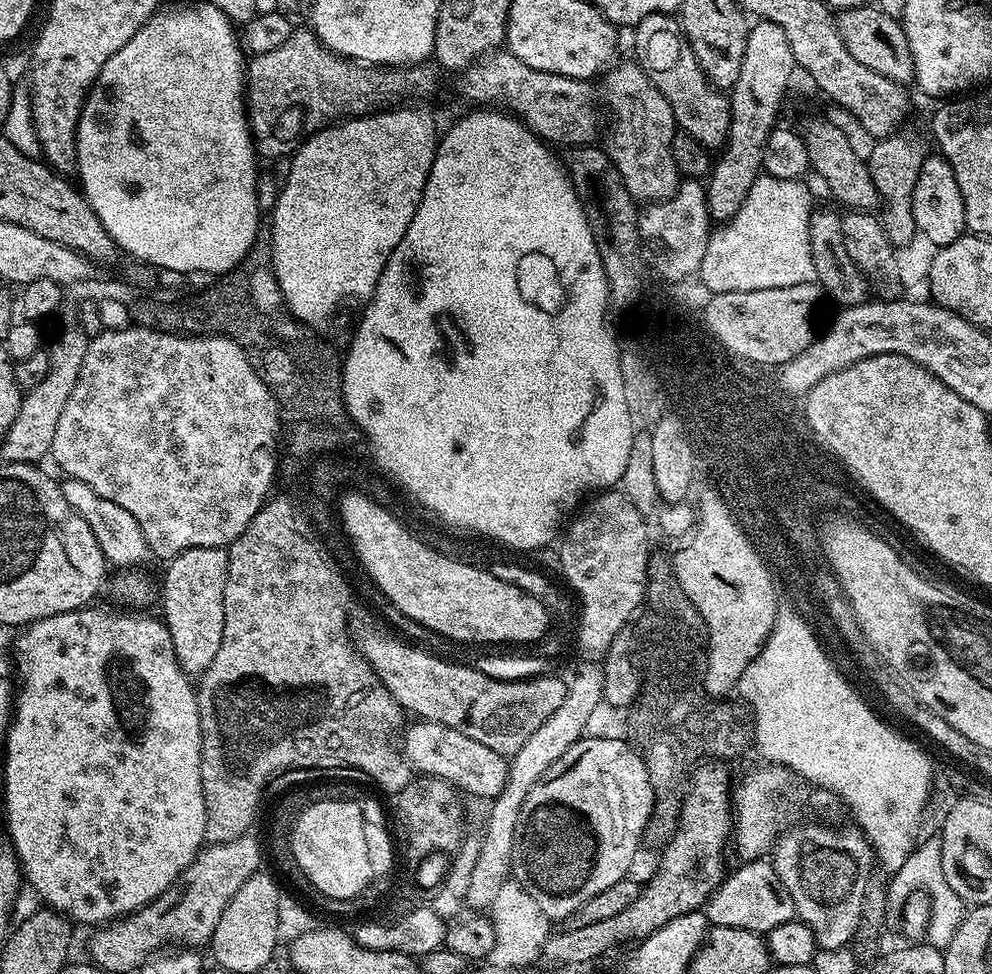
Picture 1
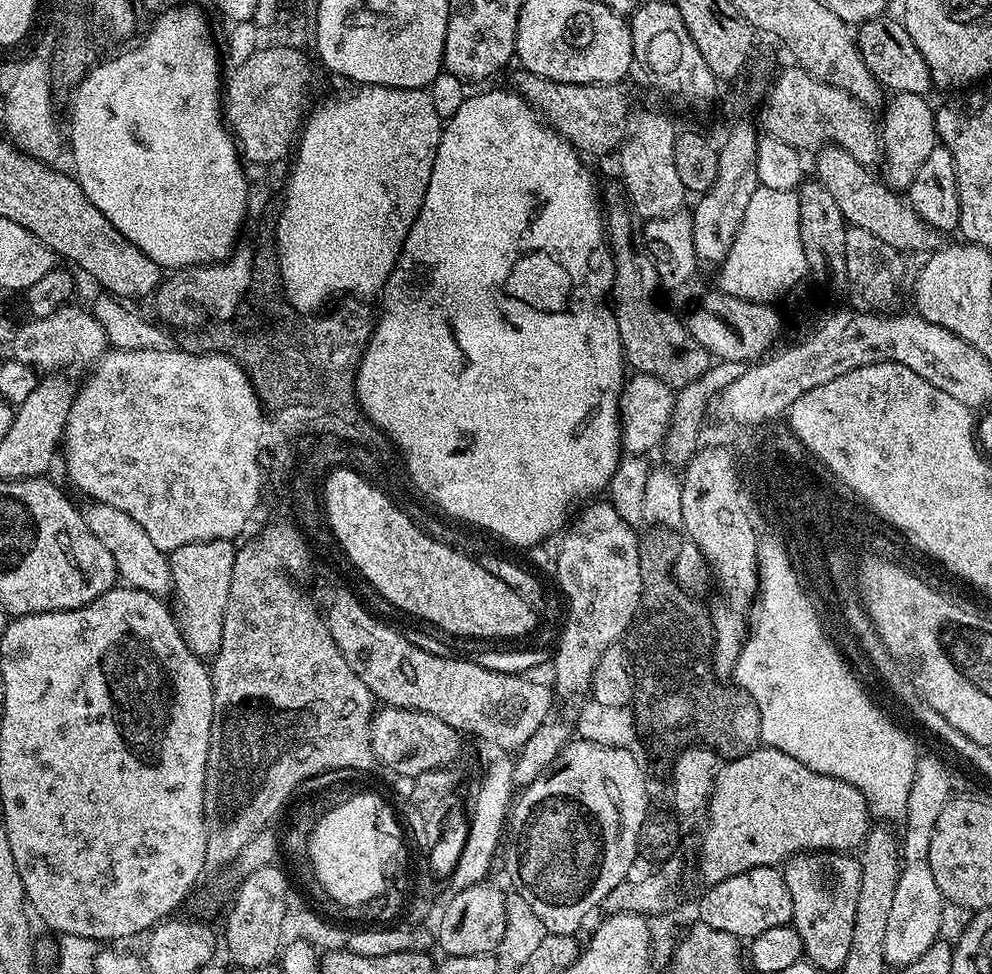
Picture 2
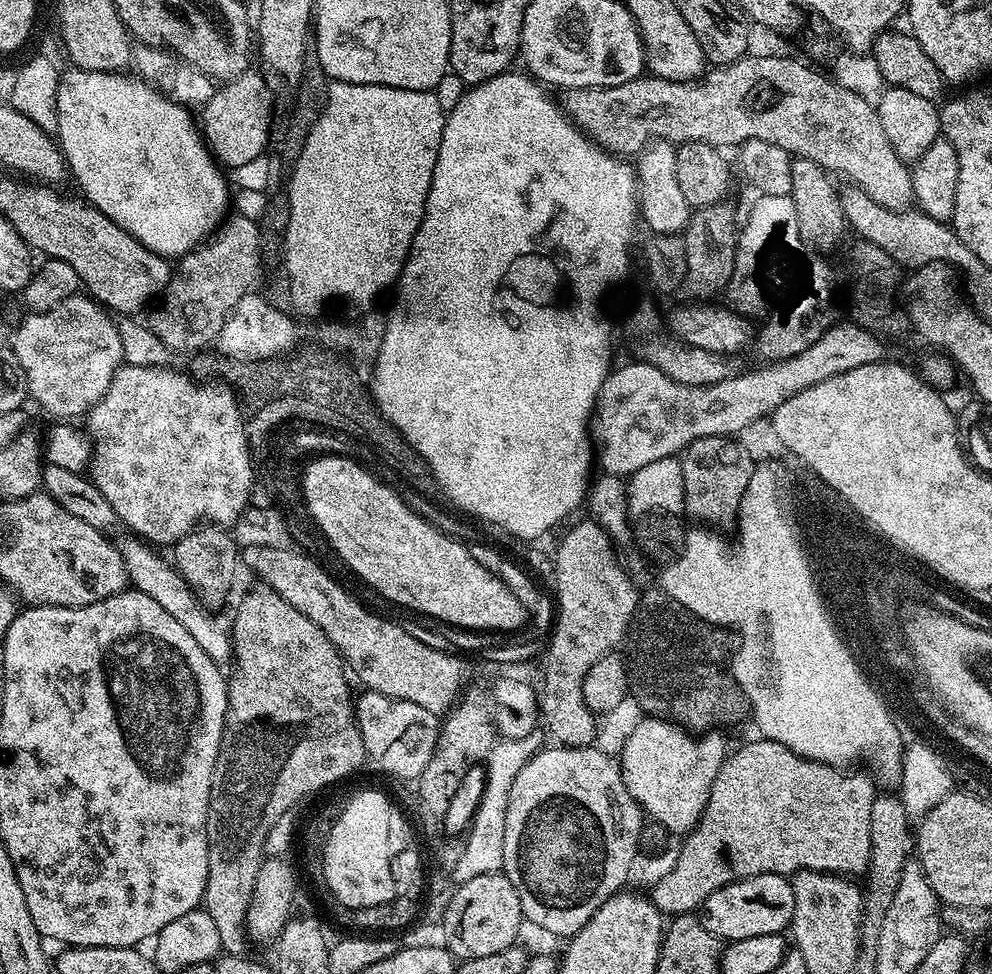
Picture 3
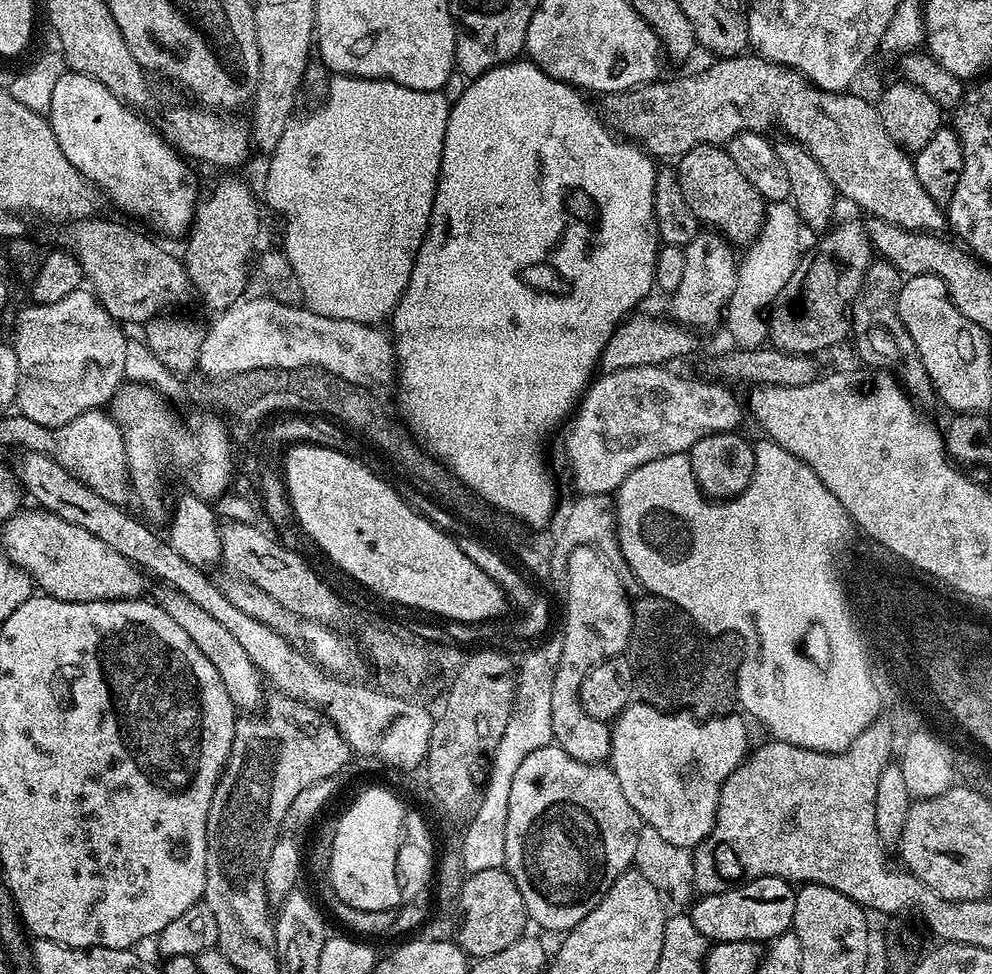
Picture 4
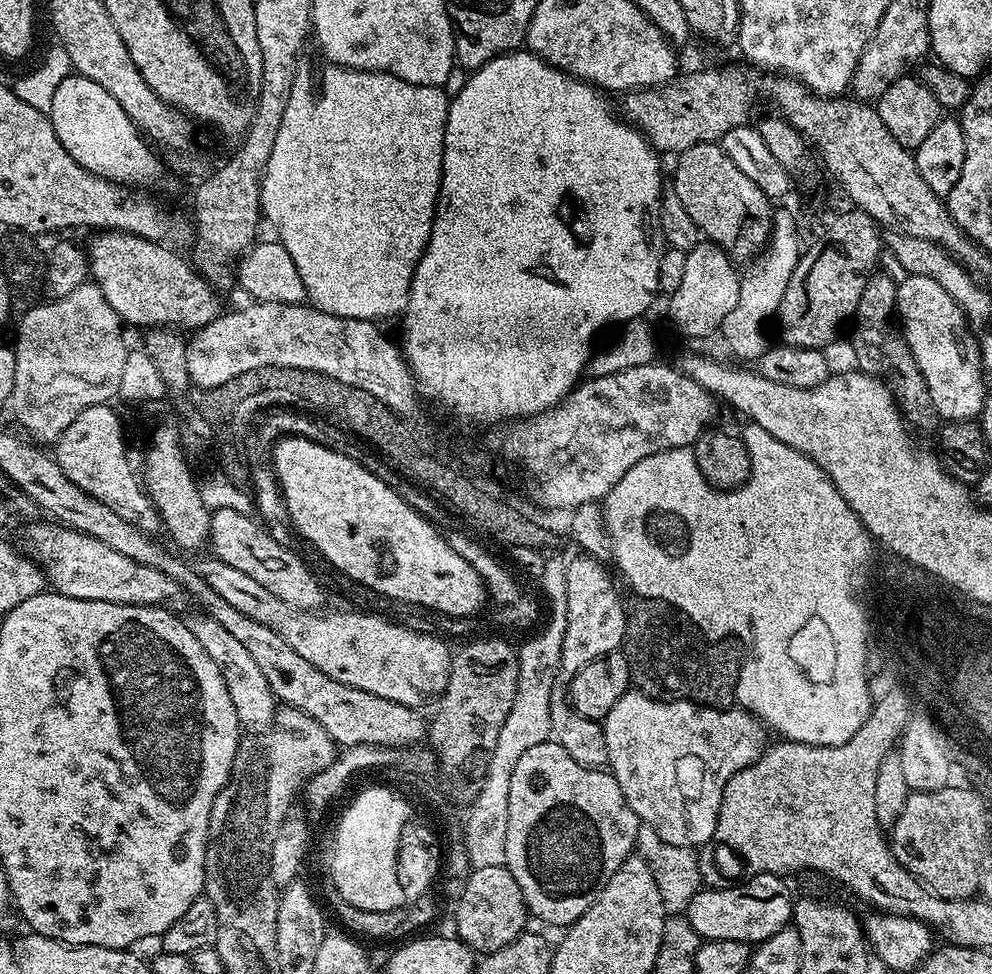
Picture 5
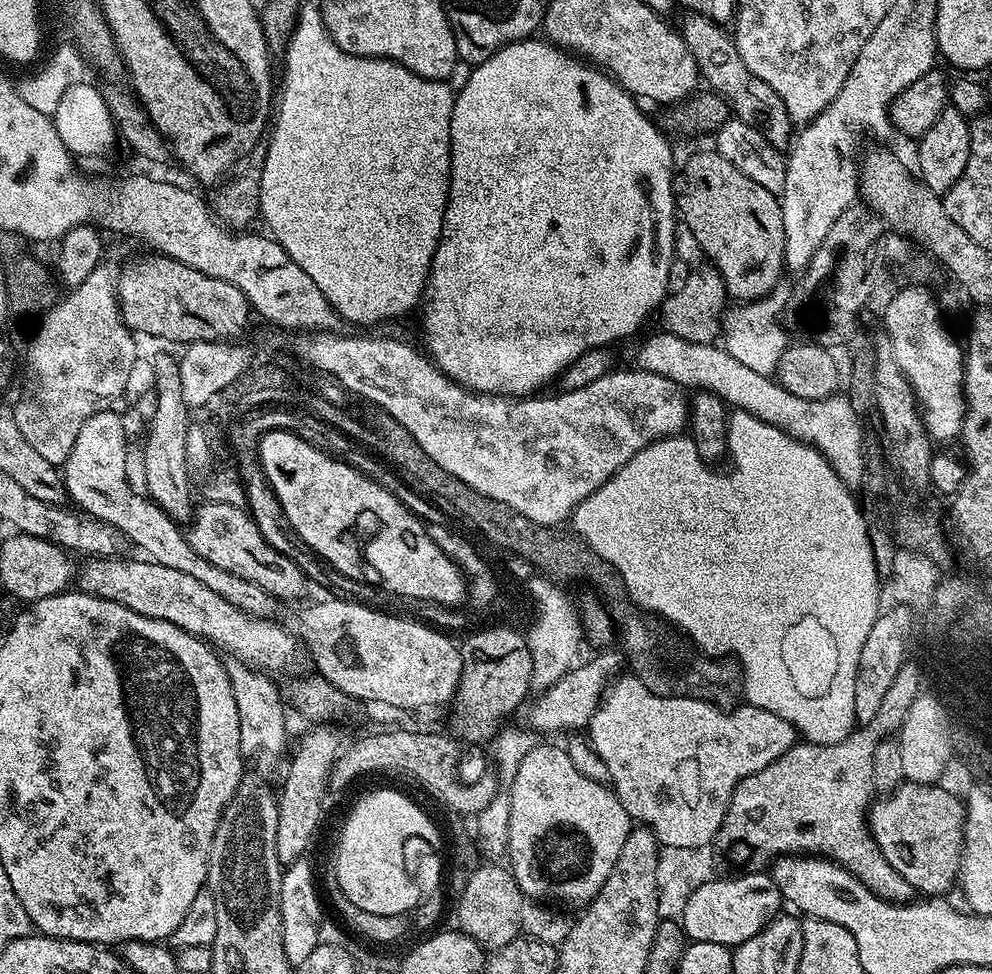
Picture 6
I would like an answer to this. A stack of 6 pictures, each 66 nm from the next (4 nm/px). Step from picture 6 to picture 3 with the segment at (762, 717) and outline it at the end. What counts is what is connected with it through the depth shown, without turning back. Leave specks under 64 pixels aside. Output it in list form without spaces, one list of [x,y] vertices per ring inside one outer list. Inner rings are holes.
[[[641,718],[618,755],[620,773],[645,817],[661,824],[669,834],[687,834],[706,810],[710,786],[722,770],[730,745],[719,731],[693,734],[670,720]]]

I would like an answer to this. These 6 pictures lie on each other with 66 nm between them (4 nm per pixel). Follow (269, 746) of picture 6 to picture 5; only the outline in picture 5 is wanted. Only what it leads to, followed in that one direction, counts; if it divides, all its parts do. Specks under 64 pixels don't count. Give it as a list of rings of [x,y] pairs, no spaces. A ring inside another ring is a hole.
[[[199,615],[187,617],[188,629],[190,634],[194,634],[194,638],[198,638],[198,646],[202,646],[202,650],[206,650],[210,658],[214,658],[214,666],[218,666],[226,682],[226,690],[230,690],[230,702],[234,702],[234,710],[240,719],[241,729],[252,734],[263,732],[272,723],[272,717],[275,716],[278,707],[277,698],[266,682],[266,674],[258,670],[254,658],[250,658],[250,653],[242,647],[242,642],[238,642],[238,638],[234,638],[234,634],[226,631],[226,626],[214,622],[212,616]]]

